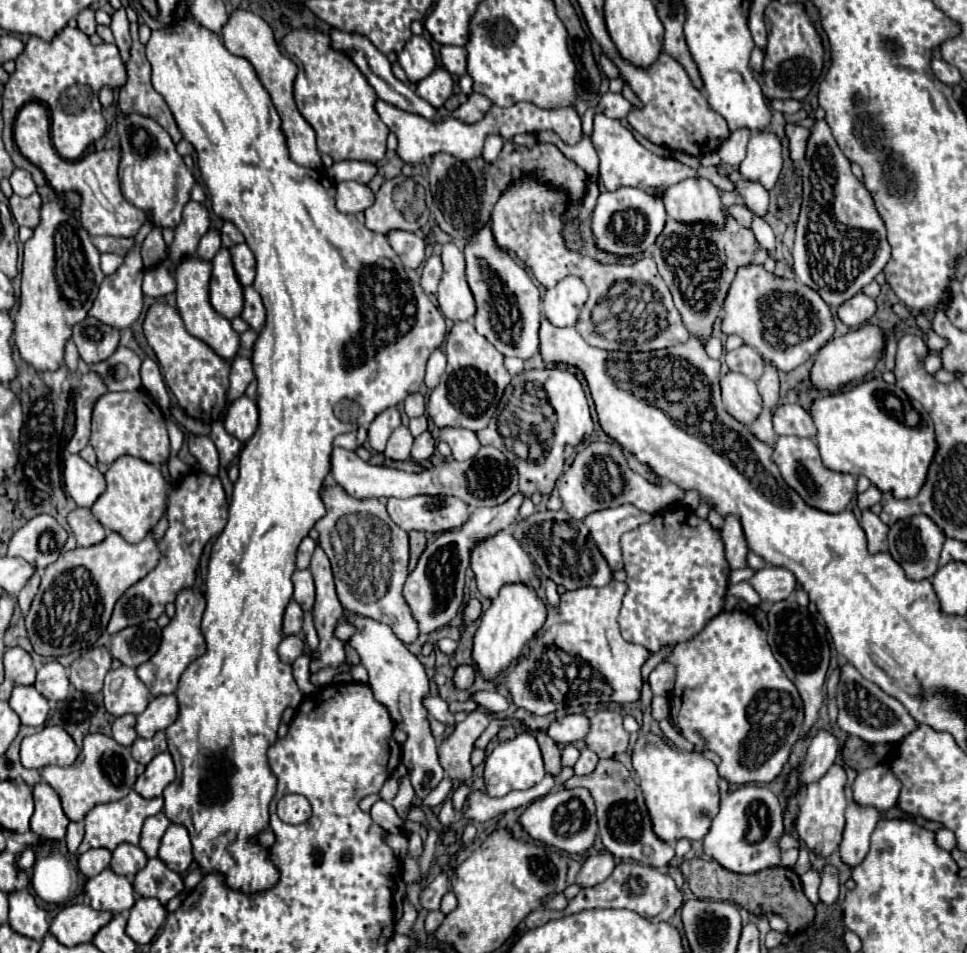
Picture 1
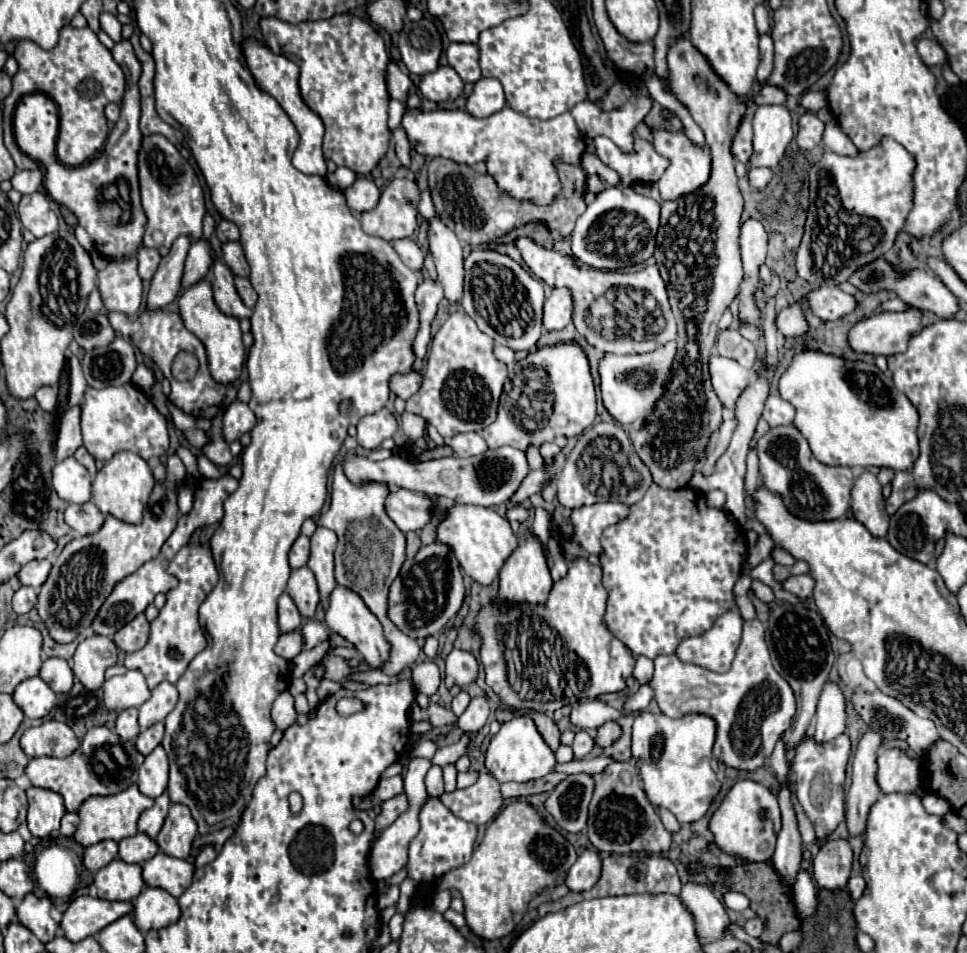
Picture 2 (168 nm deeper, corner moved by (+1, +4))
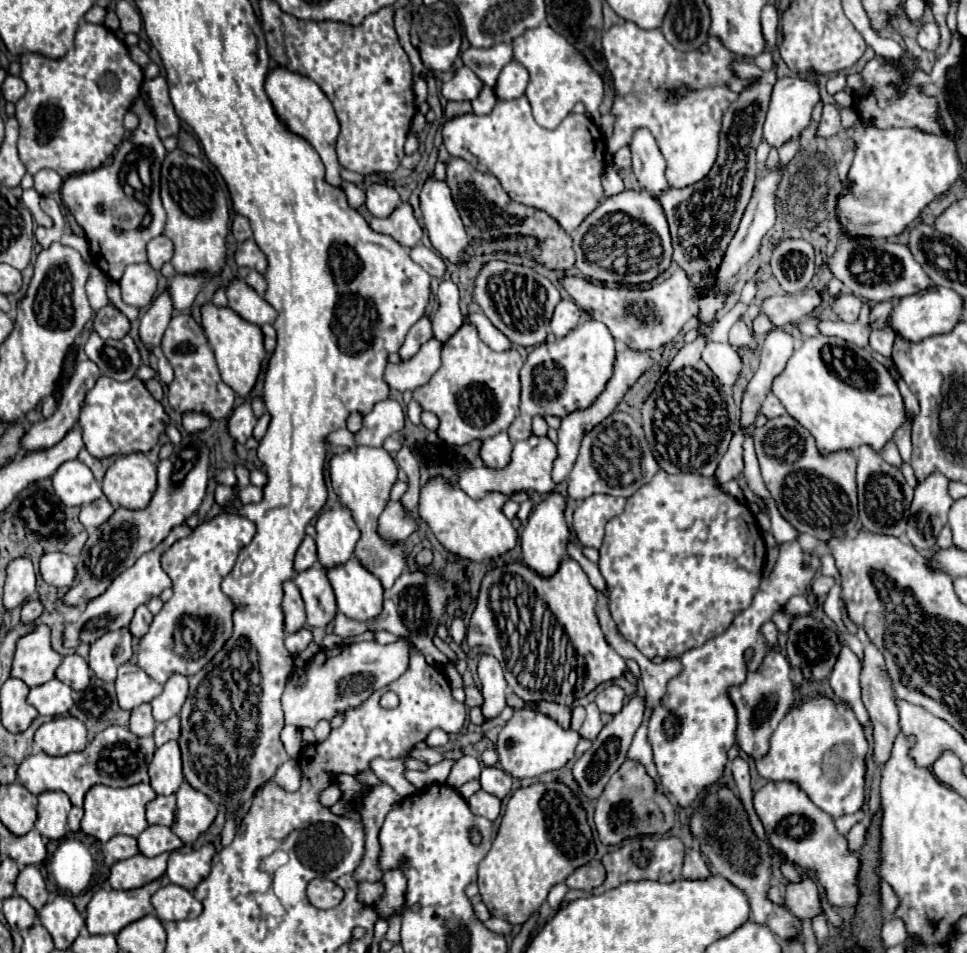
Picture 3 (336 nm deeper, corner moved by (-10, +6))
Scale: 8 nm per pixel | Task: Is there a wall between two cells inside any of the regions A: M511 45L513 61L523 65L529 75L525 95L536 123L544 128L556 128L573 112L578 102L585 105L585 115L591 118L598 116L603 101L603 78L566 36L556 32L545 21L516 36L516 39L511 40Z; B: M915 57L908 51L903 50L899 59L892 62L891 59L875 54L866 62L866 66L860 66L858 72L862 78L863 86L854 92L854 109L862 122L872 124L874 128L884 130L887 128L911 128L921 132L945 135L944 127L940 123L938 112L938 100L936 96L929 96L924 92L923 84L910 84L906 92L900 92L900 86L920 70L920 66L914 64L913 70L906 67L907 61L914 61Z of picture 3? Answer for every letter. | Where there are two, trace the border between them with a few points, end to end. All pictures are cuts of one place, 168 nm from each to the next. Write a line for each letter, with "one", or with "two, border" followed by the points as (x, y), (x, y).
A: one
B: one

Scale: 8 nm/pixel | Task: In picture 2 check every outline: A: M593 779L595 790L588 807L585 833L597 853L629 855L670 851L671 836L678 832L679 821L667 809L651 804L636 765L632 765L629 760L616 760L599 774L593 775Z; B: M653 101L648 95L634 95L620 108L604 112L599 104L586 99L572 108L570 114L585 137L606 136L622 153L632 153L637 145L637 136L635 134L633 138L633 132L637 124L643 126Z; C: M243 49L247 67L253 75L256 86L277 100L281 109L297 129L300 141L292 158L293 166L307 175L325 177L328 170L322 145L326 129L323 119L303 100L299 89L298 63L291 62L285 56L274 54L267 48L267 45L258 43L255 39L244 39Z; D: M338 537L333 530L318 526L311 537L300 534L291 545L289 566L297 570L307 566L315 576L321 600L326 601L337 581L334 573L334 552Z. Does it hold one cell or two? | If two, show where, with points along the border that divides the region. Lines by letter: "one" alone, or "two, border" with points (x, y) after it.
A: two, border (656, 807), (655, 809), (662, 825), (671, 833)
B: one
C: one
D: two, border (310, 537), (309, 551), (306, 565)

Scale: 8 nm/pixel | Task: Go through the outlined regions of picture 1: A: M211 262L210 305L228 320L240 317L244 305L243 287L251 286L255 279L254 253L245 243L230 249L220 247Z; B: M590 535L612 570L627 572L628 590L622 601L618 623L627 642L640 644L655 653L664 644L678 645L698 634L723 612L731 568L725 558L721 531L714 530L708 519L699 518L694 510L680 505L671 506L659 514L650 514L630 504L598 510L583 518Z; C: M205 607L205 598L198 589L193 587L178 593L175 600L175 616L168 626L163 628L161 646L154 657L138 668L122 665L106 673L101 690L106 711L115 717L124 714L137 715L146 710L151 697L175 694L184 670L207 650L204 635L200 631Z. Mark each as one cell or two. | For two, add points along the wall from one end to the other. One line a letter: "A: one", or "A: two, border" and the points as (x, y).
A: two, border (229, 249), (235, 275), (242, 287)
B: two, border (655, 514), (652, 521), (641, 523), (621, 536), (620, 546), (624, 562), (623, 568)
C: two, border (135, 668), (135, 674), (146, 686), (151, 696)

